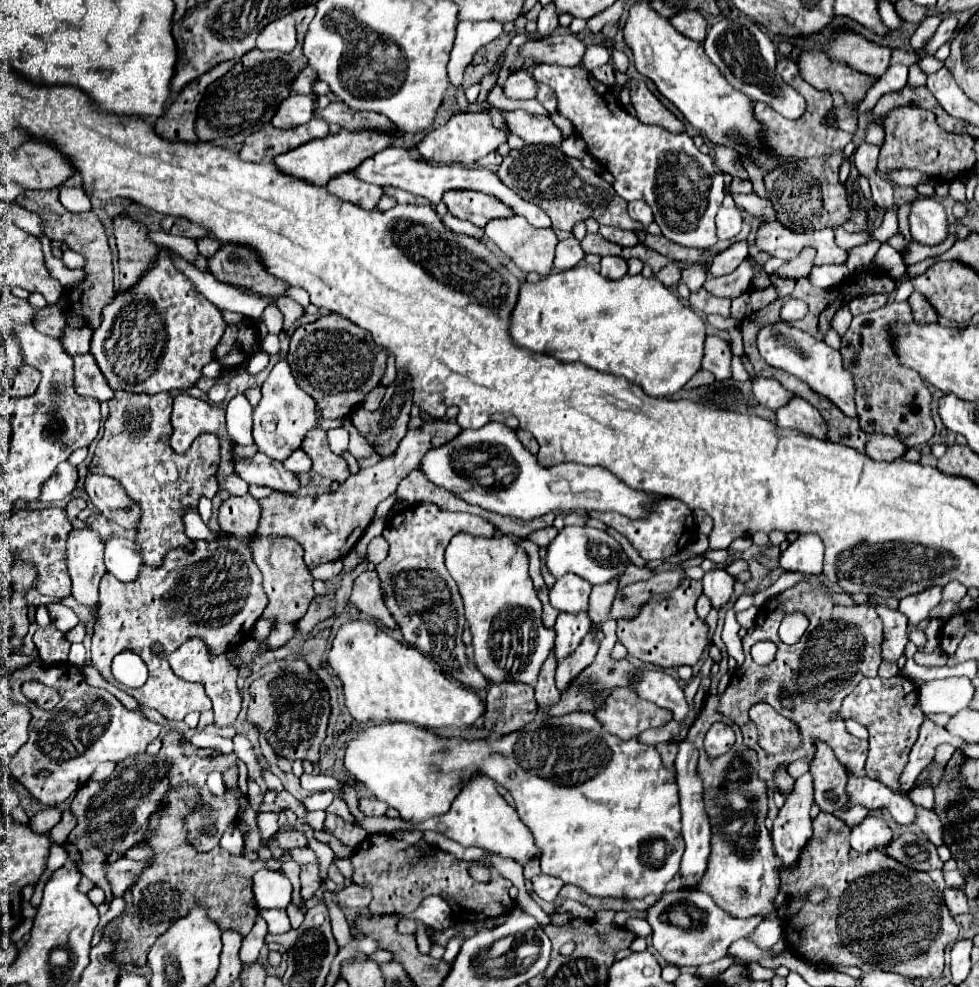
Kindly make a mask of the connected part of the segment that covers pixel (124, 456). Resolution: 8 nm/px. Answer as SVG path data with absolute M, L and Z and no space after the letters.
M116 391L114 399L108 401L110 417L104 425L104 435L98 441L88 473L108 475L122 483L126 493L136 499L142 507L138 523L136 543L140 545L142 559L146 565L160 565L166 551L174 547L192 547L182 527L182 509L196 507L198 499L214 497L218 491L216 469L218 469L218 437L214 433L202 433L192 447L178 455L170 447L170 393L128 393Z

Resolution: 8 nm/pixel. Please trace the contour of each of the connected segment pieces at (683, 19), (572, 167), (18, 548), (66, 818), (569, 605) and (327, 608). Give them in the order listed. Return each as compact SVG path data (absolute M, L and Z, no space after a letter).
M680 11L678 15L670 17L670 23L686 37L694 39L694 41L704 41L706 37L706 19L702 17L702 13L694 13L694 11Z
M526 145L522 151L510 151L510 155L504 157L498 169L498 177L516 195L544 209L552 219L554 231L572 231L574 225L570 225L570 221L578 223L588 217L594 217L600 225L612 225L626 231L644 229L642 223L630 219L626 211L626 201L616 195L614 187L606 179L602 179L594 171L584 169L578 159L566 157L558 147Z
M50 507L42 511L30 511L30 509L20 509L14 511L12 517L4 525L4 535L10 543L12 557L18 561L34 563L38 577L34 583L34 589L42 595L54 597L54 599L64 599L70 595L70 575L66 569L66 535L72 529L72 523L66 517L66 511L62 507Z
M64 811L60 823L50 831L52 841L54 841L54 843L64 843L66 837L68 837L68 833L72 831L72 827L74 827L74 817L70 815L70 811Z
M564 575L562 579L556 579L548 591L550 605L566 613L588 613L590 587L592 585L578 575Z
M314 580L315 602L309 605L308 611L300 621L298 621L298 633L304 635L308 633L318 621L330 617L335 609L335 596L328 593L324 581Z

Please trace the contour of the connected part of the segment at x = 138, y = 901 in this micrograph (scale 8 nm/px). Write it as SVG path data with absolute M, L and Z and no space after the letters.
M180 783L176 787L172 787L166 793L166 803L162 803L162 807L150 815L148 819L148 829L146 829L146 839L142 841L144 847L150 847L154 851L152 859L148 859L148 865L142 869L142 875L138 875L134 887L130 887L126 891L126 895L122 897L126 903L126 911L124 915L112 919L106 927L104 927L104 935L112 935L112 943L116 945L114 955L110 957L114 963L132 963L134 967L144 967L146 965L146 955L150 951L150 947L154 945L154 941L166 933L166 929L170 929L174 925L174 921L178 921L182 915L188 915L192 907L202 905L208 911L208 919L212 919L214 923L218 923L220 931L238 931L242 937L246 937L254 925L254 919L258 915L258 905L254 901L252 895L252 875L266 867L266 869L280 869L280 863L290 860L291 857L286 852L280 861L248 861L246 857L234 857L228 851L224 851L222 847L214 847L212 851L196 851L196 847L188 841L188 827L186 827L186 817L192 815L194 805L200 803L200 793L196 785L190 783Z

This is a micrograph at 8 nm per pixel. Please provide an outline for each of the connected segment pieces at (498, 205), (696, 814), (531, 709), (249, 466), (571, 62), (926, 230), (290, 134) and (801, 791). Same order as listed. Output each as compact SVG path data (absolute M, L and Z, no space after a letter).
M446 191L444 203L454 217L466 219L476 227L484 227L490 219L514 215L514 211L510 211L498 197L480 191Z
M682 743L678 757L676 757L676 781L680 789L680 809L682 809L682 837L686 843L686 851L682 857L680 865L680 875L682 875L682 887L692 889L698 881L698 877L706 869L706 859L710 853L710 827L708 827L708 817L704 813L702 805L702 781L696 777L696 761L698 761L698 749L692 747L690 743Z
M524 683L490 685L484 717L494 719L490 731L498 737L522 729L536 717L534 687Z
M256 453L252 459L236 459L234 471L250 485L264 485L280 493L296 493L302 483L300 479L282 467L280 461Z
M550 35L546 39L530 39L518 49L522 61L534 59L534 63L556 63L574 67L580 63L586 45L576 35Z
M918 197L910 203L910 233L912 239L924 245L938 245L946 239L948 219L944 207L936 199Z
M312 119L310 123L294 129L276 129L272 125L262 125L258 131L246 137L238 157L242 161L252 163L270 163L276 155L326 135L328 135L328 123L324 119Z
M804 773L796 779L794 789L784 801L784 807L778 811L772 827L772 841L774 851L782 859L786 867L794 865L798 859L800 849L812 837L810 825L810 807L812 807L812 775Z

